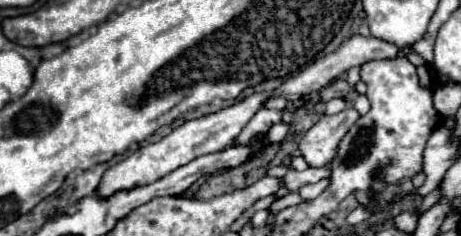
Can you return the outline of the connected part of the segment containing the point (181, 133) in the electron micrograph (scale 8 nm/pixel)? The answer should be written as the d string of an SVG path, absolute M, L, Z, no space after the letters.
M253 93L249 97L245 97L243 101L225 107L217 113L193 119L183 123L181 127L173 129L167 137L163 137L157 143L149 143L137 151L133 151L131 155L127 155L121 163L109 167L99 183L99 191L95 191L101 199L107 199L111 195L115 195L117 191L129 191L133 187L143 187L149 185L165 175L169 175L171 171L175 171L181 165L187 165L187 161L193 161L195 157L201 157L203 153L215 153L219 149L225 149L227 145L231 145L237 135L241 133L241 129L249 123L249 119L257 113L257 109L263 107L263 101L267 99L267 93Z

